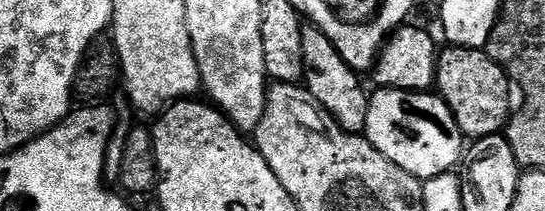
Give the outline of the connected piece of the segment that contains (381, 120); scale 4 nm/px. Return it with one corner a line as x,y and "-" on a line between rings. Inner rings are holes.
386,88
374,92
367,103
365,137
386,158
393,160
393,164
405,168
414,178
426,180
448,173
458,158
460,161
465,136
457,128
457,120
442,97
431,92

